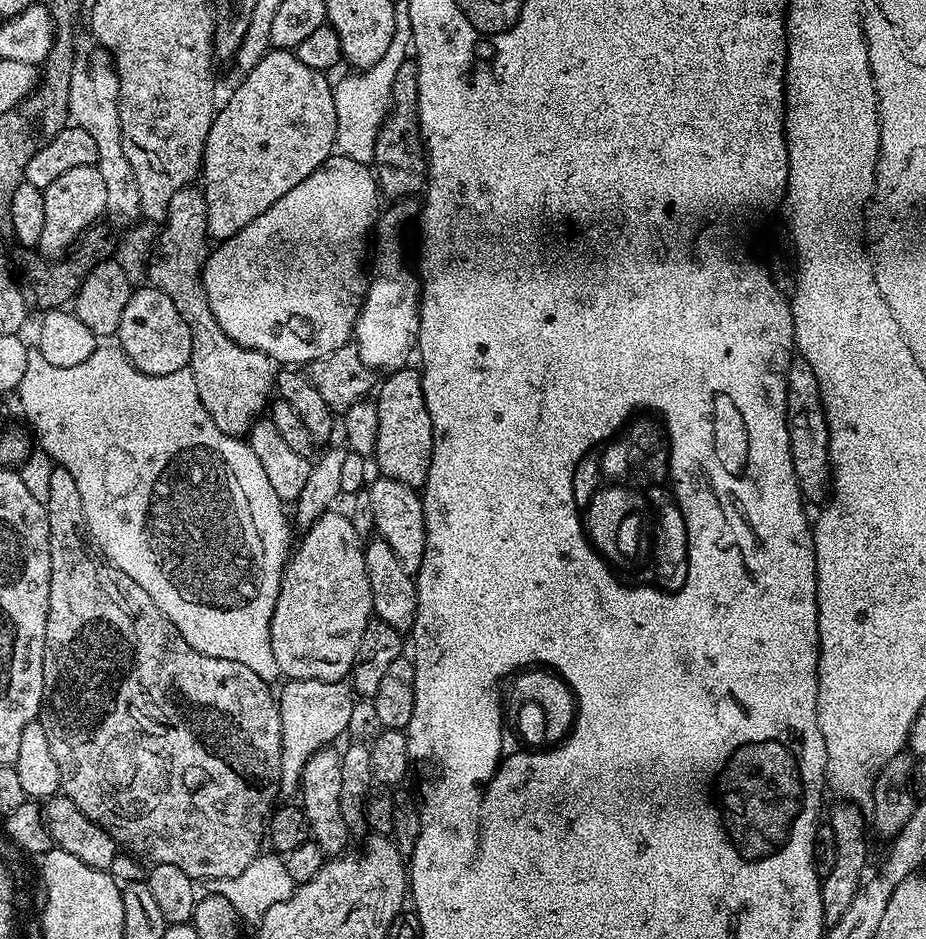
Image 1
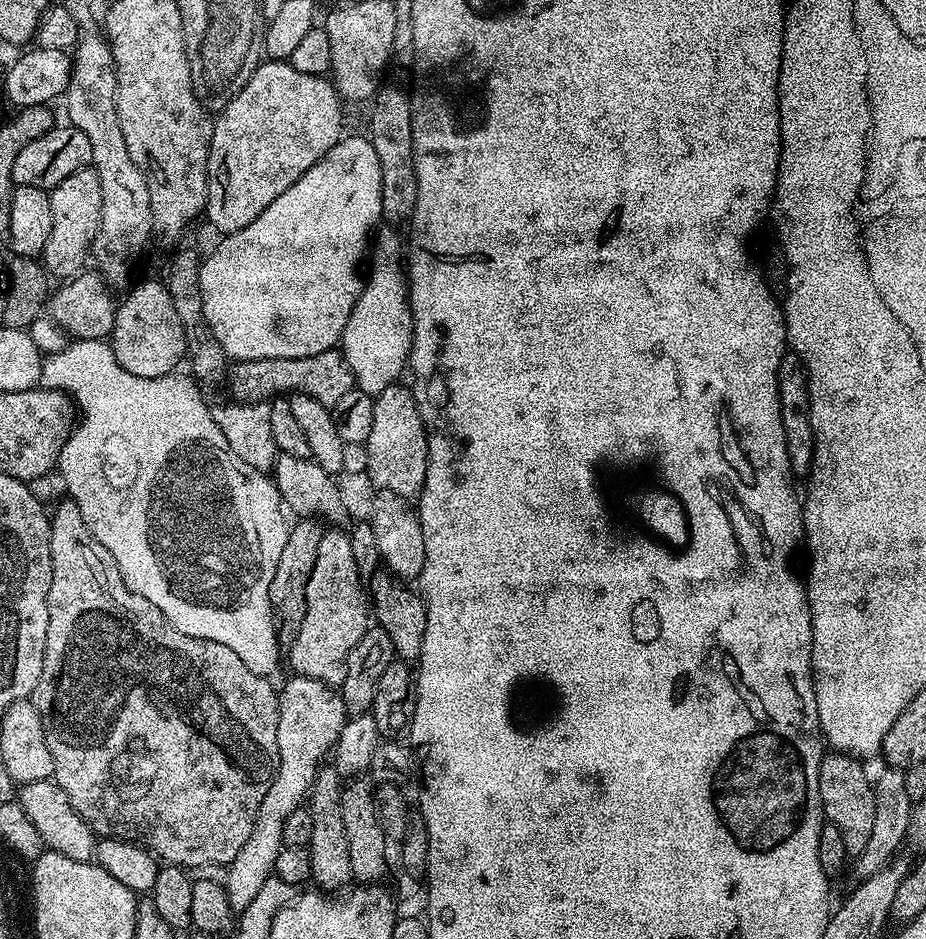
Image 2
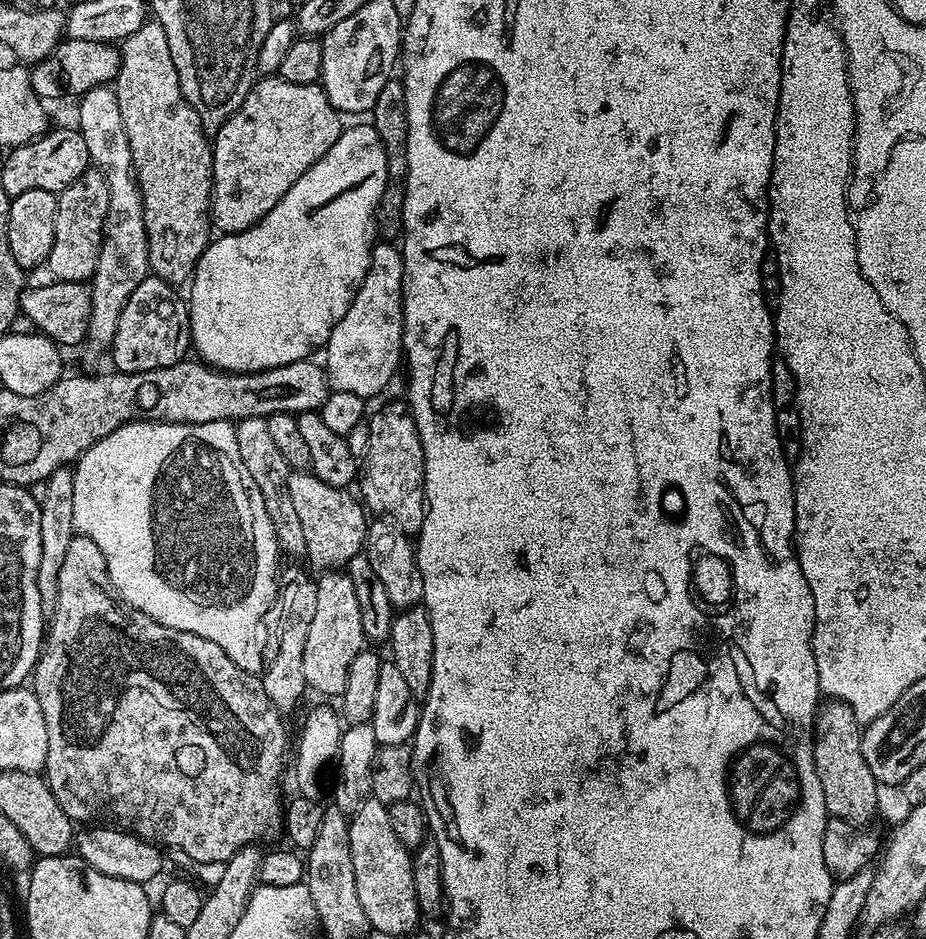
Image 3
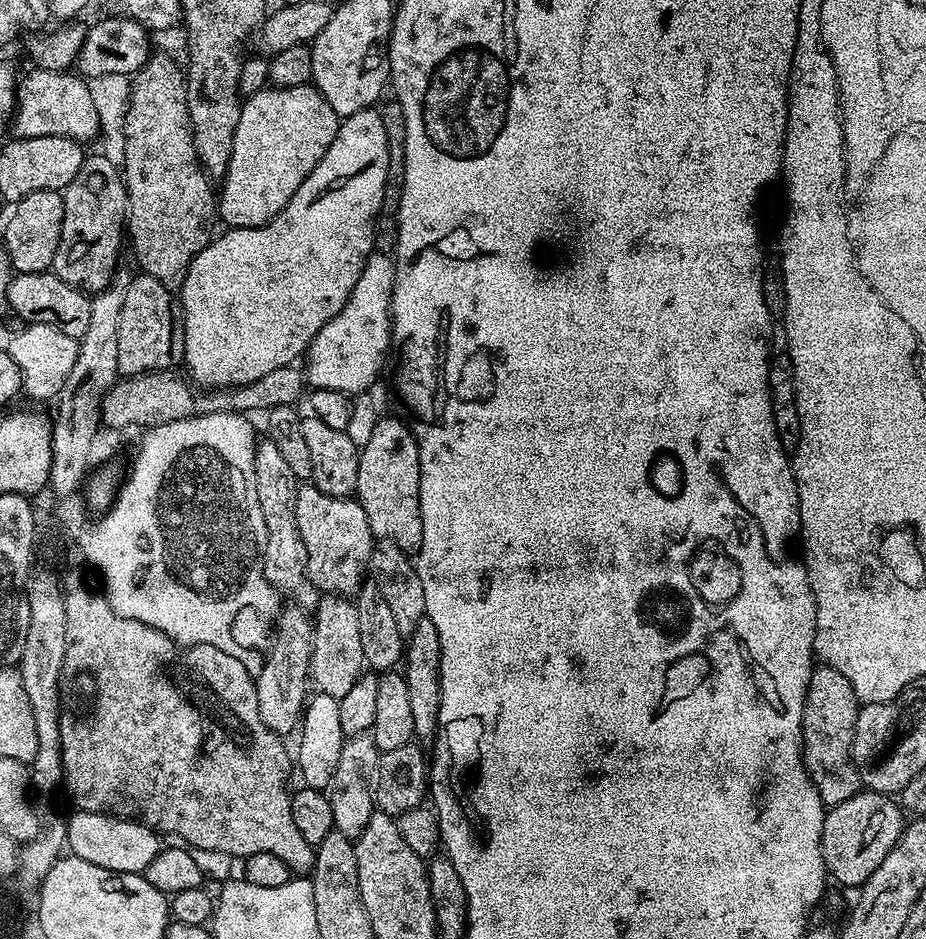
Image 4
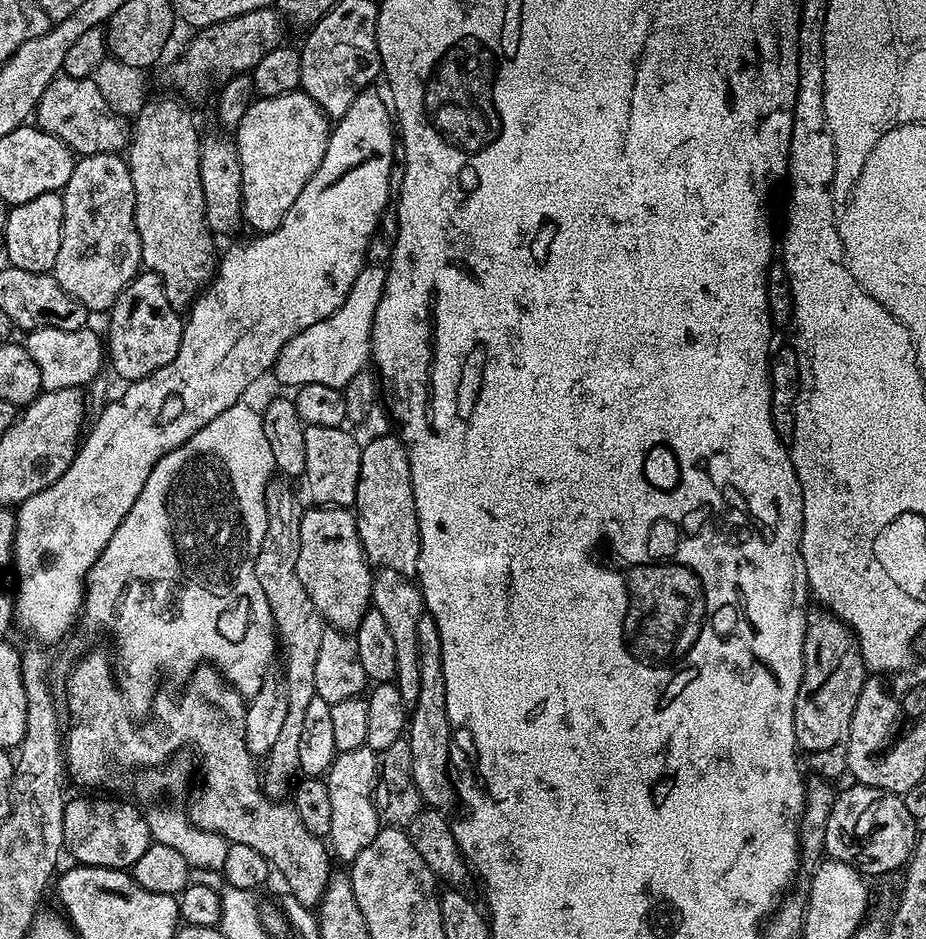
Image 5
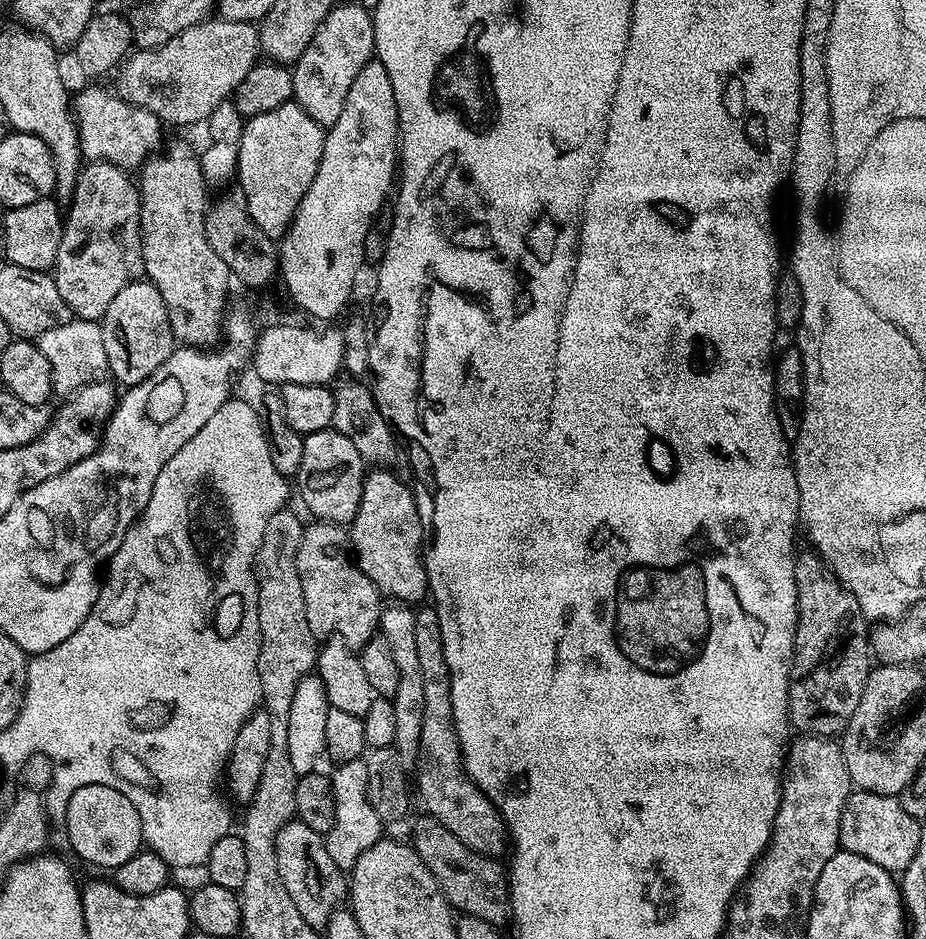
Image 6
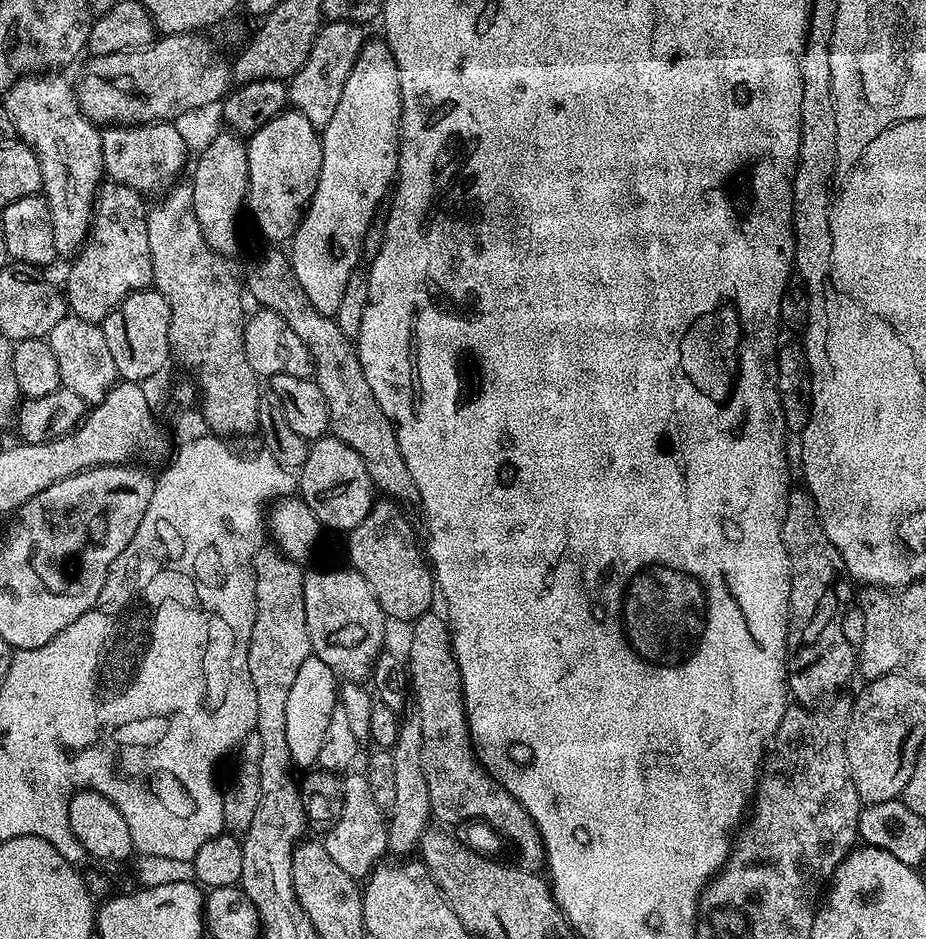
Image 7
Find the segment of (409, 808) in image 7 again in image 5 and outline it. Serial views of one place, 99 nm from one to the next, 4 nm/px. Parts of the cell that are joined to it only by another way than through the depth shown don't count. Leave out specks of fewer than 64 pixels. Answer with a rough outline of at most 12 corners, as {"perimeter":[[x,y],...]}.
{"perimeter":[[398,570],[372,577],[371,607],[395,643],[394,682],[418,698],[424,595]]}

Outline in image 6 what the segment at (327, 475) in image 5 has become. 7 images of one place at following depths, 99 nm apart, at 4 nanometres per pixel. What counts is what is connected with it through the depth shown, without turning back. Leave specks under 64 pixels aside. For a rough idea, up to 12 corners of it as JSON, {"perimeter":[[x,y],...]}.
{"perimeter":[[331,427],[304,436],[298,481],[312,518],[358,514],[366,465]]}

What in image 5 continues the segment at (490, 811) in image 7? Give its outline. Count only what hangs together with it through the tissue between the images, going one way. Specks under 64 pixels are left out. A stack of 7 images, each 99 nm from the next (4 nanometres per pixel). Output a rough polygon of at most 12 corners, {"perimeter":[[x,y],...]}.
{"perimeter":[[418,618],[420,685],[406,739],[425,805],[448,810],[452,728],[442,638]]}

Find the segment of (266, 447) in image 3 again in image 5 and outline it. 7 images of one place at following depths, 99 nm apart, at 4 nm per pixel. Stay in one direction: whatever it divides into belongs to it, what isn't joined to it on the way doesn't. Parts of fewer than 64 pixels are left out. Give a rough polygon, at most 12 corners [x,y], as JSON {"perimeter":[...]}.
{"perimeter":[[284,478],[264,491],[256,559],[290,698],[265,794],[283,801],[317,695],[326,627],[298,579],[302,507]]}

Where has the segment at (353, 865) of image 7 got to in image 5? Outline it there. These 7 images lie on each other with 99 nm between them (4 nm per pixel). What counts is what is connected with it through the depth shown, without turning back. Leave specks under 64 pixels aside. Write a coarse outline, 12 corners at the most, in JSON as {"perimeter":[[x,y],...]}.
{"perimeter":[[337,752],[328,768],[337,861],[356,860],[380,833],[372,801],[379,755]]}

